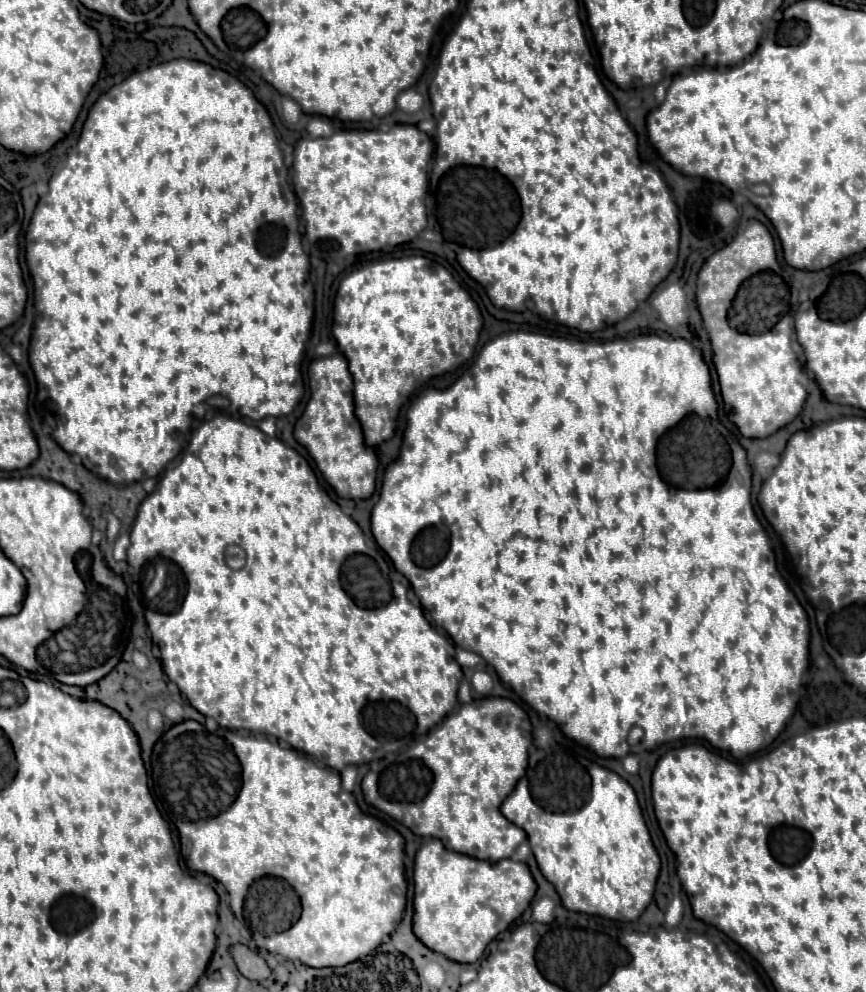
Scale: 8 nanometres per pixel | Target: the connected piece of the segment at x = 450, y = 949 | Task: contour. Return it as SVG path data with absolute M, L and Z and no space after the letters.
M430 839L420 847L414 861L414 933L436 953L458 963L474 963L484 953L486 945L526 911L536 887L528 865L522 861L482 861L446 849L440 839Z

